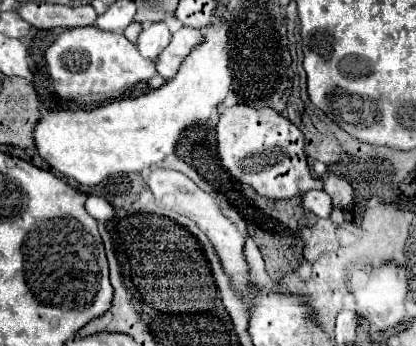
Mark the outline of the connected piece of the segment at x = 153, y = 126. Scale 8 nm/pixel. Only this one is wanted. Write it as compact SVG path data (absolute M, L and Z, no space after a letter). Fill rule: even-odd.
M227 17L215 19L215 23L211 23L209 29L205 31L203 45L199 45L183 61L179 73L169 83L165 83L163 87L155 91L149 91L135 99L113 101L93 111L49 111L41 115L33 133L37 153L61 175L73 177L81 185L97 185L109 175L133 173L133 171L141 171L145 167L161 163L169 153L175 151L181 131L195 123L207 123L213 109L227 97L227 93L231 93L231 71L227 73L229 69L227 67L229 65L227 31L229 31L229 19Z

